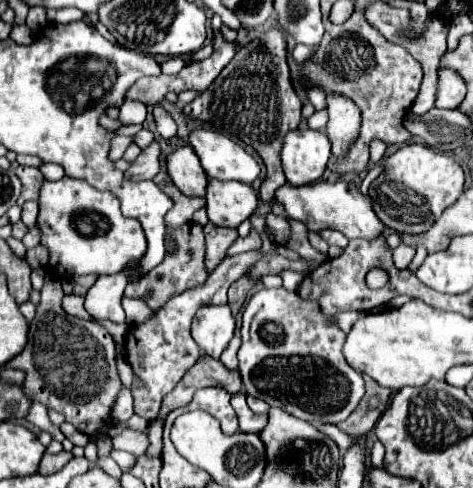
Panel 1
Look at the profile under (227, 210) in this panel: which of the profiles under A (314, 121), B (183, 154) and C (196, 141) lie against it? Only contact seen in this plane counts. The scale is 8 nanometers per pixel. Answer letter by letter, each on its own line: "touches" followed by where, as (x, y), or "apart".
A: apart
B: touches (206, 187)
C: touches (231, 180)

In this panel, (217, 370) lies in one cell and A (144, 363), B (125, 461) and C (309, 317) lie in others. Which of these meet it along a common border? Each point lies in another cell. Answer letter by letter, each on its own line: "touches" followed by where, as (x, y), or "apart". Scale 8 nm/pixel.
A: touches (176, 385)
B: apart
C: touches (241, 379)

